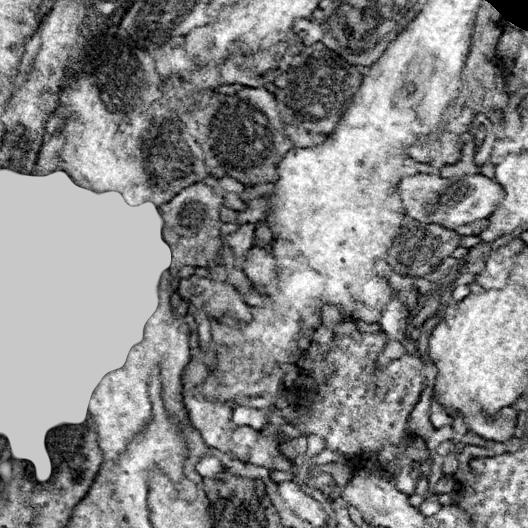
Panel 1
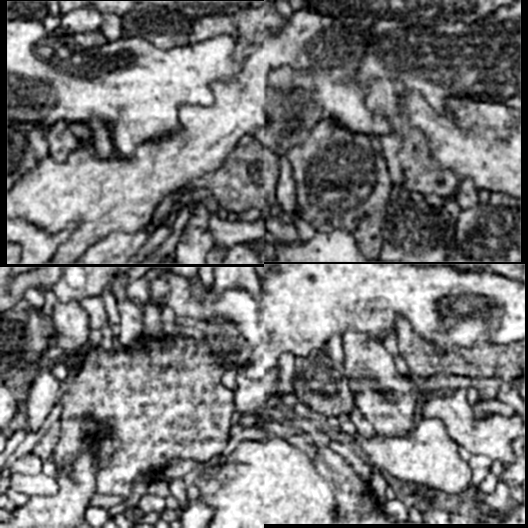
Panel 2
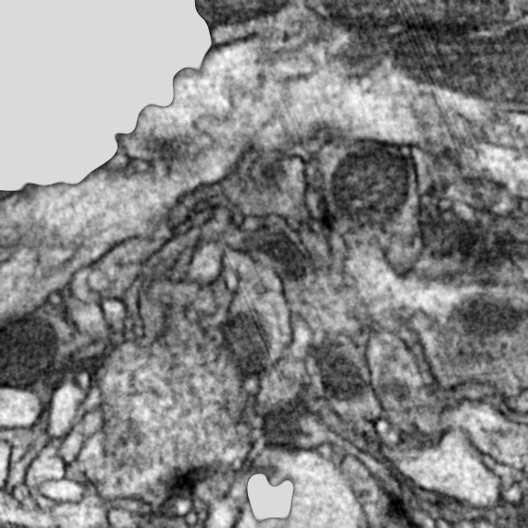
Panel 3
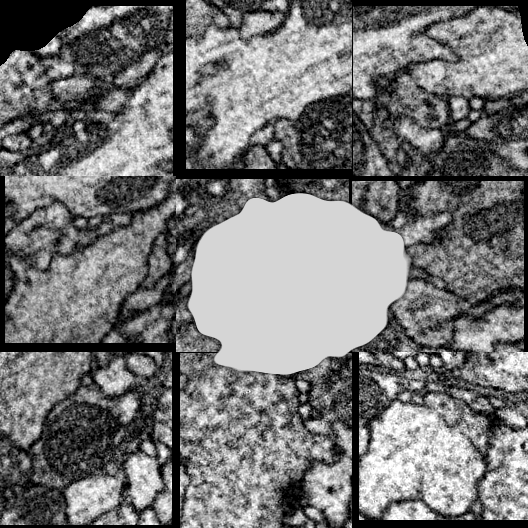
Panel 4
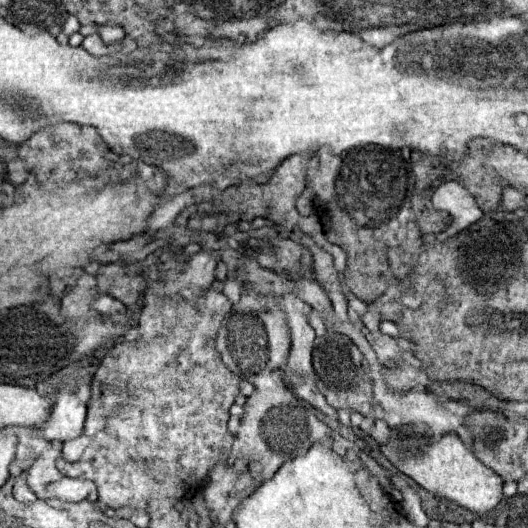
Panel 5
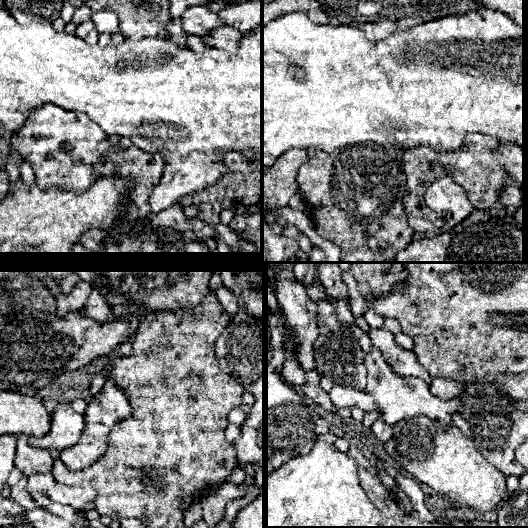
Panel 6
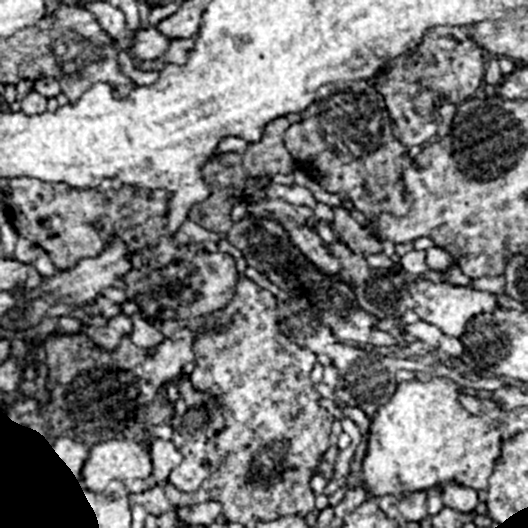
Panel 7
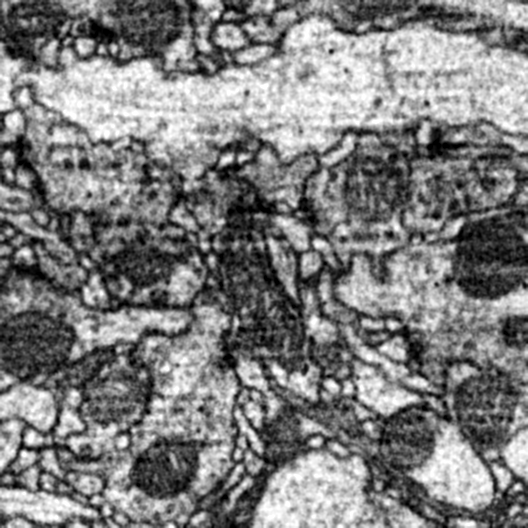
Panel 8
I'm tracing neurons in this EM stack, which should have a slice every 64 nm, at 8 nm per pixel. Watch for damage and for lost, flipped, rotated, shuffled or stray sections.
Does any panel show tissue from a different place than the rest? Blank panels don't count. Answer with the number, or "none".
none

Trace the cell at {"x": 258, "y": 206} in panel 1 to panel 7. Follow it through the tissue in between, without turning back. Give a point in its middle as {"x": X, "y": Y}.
{"x": 354, "y": 236}

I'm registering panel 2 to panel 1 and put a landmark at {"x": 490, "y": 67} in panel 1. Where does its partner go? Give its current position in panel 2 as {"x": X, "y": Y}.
{"x": 514, "y": 371}

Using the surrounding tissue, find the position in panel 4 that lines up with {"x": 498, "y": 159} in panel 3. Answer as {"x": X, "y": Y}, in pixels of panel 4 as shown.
{"x": 432, "y": 75}

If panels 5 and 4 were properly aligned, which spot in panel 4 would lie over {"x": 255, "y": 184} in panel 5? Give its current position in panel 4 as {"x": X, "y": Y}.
{"x": 218, "y": 198}

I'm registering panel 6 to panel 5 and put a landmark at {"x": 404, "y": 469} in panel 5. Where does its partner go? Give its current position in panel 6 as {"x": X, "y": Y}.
{"x": 407, "y": 466}

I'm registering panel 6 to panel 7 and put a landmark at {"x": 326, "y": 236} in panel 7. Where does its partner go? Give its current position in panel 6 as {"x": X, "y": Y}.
{"x": 307, "y": 278}

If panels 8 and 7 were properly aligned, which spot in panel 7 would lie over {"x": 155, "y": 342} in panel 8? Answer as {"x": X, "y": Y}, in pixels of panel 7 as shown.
{"x": 213, "y": 351}

